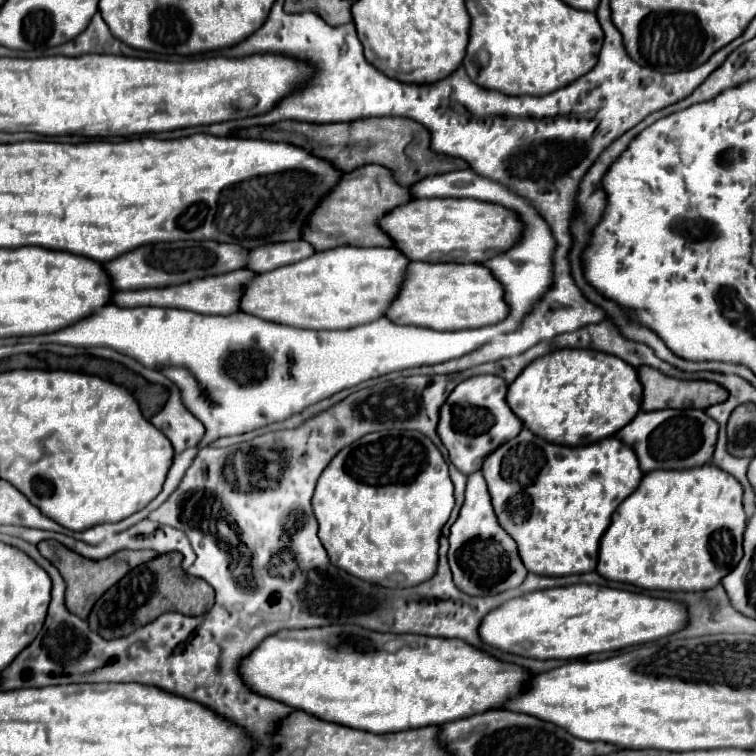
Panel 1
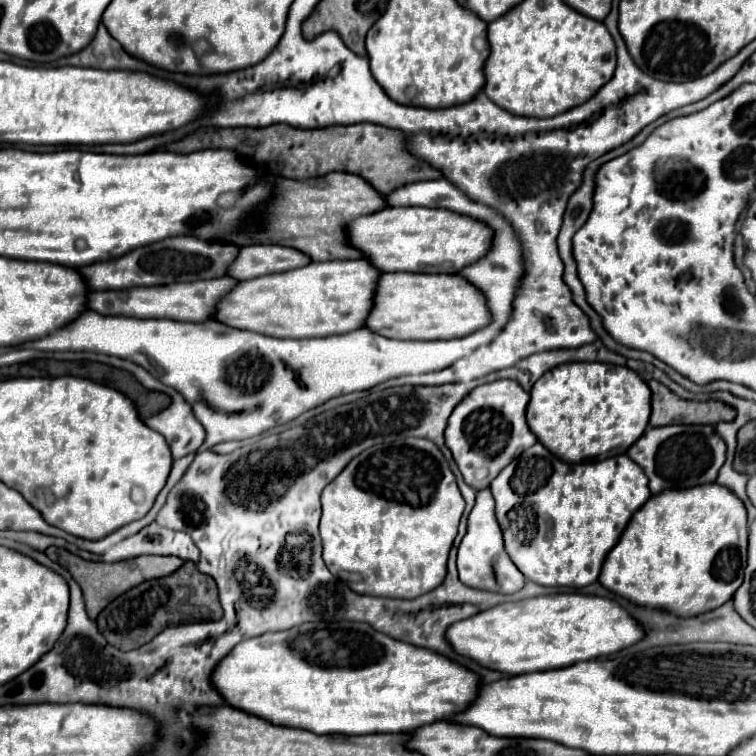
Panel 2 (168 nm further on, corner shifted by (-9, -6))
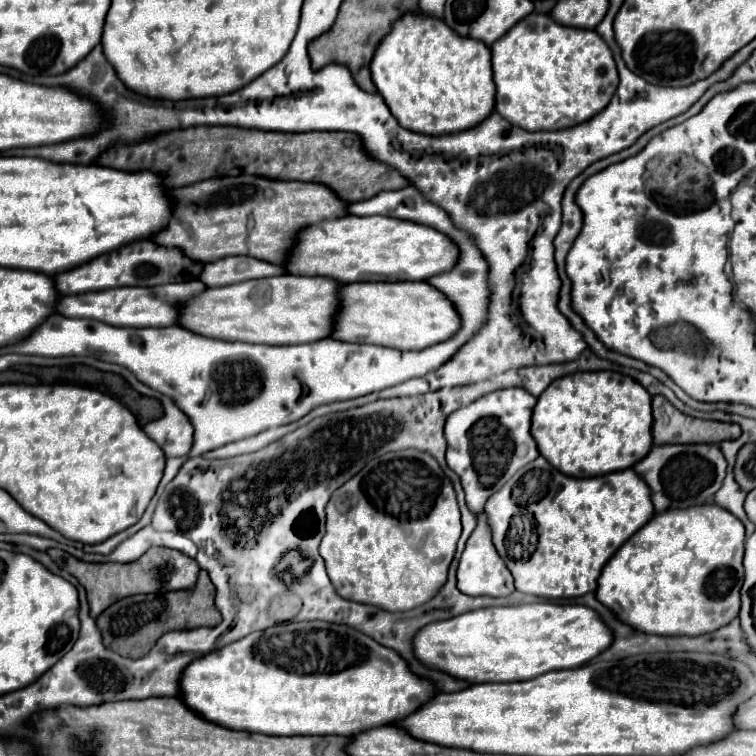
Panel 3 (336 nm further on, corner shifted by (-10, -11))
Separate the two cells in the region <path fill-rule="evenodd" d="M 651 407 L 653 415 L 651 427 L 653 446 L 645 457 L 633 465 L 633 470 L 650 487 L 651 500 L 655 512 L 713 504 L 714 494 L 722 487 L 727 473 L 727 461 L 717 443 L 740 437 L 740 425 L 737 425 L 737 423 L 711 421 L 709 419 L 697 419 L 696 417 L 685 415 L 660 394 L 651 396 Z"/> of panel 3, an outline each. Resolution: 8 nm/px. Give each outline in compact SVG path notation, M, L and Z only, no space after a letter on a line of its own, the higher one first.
M651 396L653 445L670 443L715 443L737 439L741 427L737 423L722 423L697 419L680 412L666 397Z
M670 443L653 445L633 470L648 484L655 512L713 504L714 494L722 487L727 461L715 443Z

